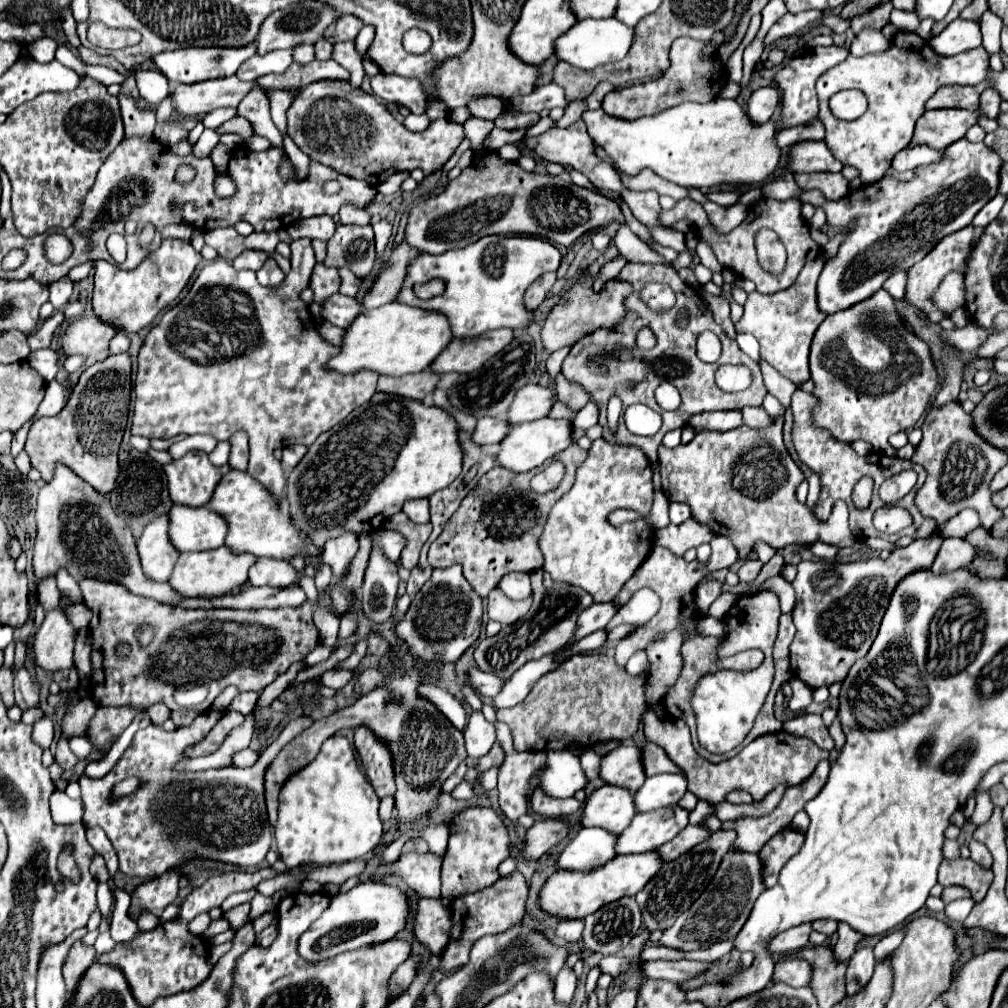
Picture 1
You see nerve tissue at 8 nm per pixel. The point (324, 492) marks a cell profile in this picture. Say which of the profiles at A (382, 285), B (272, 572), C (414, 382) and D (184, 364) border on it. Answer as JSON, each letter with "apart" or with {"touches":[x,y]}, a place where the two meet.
{"A":"apart","B":"apart","C":{"touches":[399,395]},"D":{"touches":[342,420]}}

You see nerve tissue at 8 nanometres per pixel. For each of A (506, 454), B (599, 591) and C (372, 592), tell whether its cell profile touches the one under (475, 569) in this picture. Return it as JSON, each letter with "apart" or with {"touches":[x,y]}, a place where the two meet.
{"A":{"touches":[520,471]},"B":{"touches":[552,508]},"C":"apart"}

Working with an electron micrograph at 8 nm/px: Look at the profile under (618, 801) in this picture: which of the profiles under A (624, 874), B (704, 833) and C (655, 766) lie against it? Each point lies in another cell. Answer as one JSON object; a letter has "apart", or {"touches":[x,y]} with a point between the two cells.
{"A":"apart","B":"apart","C":"apart"}

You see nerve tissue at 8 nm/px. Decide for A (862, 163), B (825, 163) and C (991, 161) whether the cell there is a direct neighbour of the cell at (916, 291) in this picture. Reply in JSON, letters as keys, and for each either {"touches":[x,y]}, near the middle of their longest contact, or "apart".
{"A":"apart","B":"apart","C":{"touches":[938,242]}}

